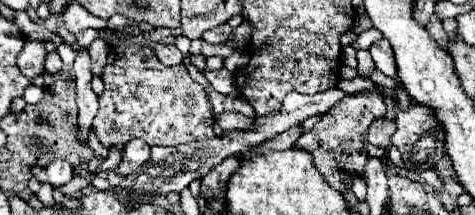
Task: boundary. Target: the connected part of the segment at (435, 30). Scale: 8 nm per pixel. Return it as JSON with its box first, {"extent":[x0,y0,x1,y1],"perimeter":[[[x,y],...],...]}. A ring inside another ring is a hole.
{"extent":[426,16,448,50],"perimeter":[[[432,16],[432,20],[428,22],[426,30],[428,30],[428,34],[438,42],[438,46],[440,46],[442,50],[448,48],[448,36],[446,36],[446,32],[444,32],[444,28],[442,28],[442,20],[440,20],[440,18]]]}

